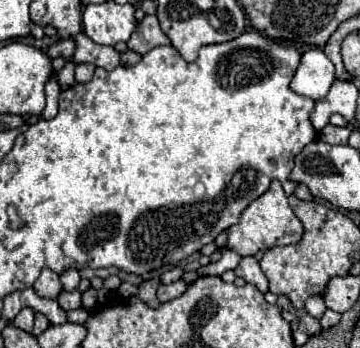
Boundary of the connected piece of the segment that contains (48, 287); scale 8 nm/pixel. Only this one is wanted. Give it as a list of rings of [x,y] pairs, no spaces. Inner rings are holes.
[[[43,269],[39,279],[35,281],[33,289],[37,291],[39,297],[47,297],[47,299],[55,299],[61,291],[63,291],[63,285],[59,281],[59,275],[51,269]]]

